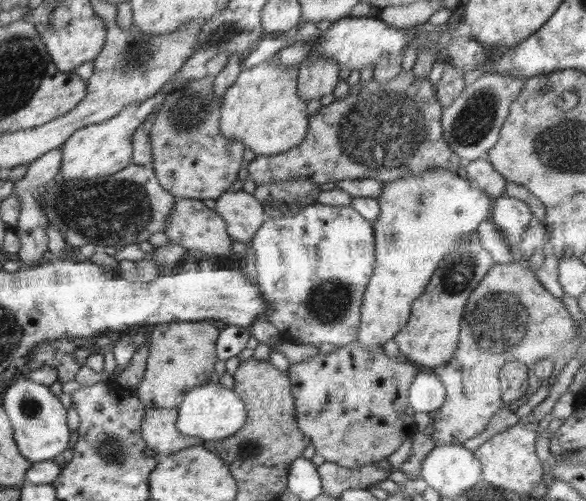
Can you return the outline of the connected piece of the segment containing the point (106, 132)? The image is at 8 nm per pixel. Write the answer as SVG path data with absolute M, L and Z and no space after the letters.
M140 105L127 106L109 120L76 130L62 144L62 161L58 176L63 181L95 179L102 175L113 175L131 164L133 131L140 125L135 113Z

